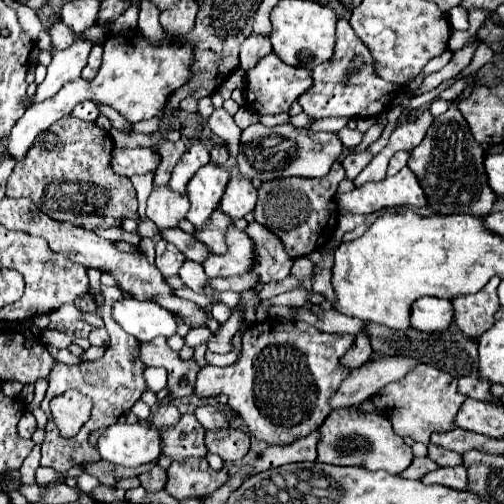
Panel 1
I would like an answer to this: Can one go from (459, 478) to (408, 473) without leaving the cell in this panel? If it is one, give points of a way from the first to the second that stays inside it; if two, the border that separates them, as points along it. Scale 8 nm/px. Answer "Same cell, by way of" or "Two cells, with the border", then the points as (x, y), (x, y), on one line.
Two cells, with the border (421, 480), (423, 476), (426, 476), (426, 473), (431, 473), (432, 471), (435, 471), (439, 466)

